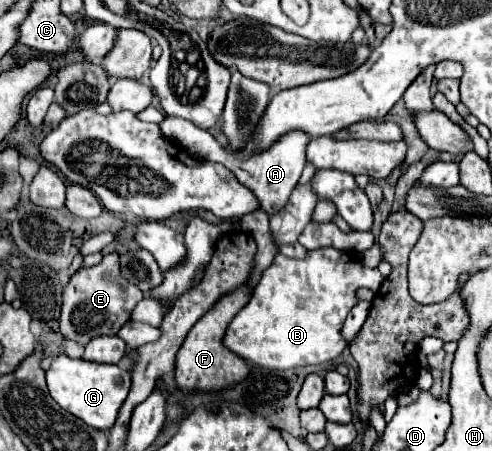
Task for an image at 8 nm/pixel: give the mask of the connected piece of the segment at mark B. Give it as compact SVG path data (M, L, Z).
M320 247L320 249L308 251L302 261L276 255L272 265L266 271L262 271L252 299L230 321L226 337L224 337L224 345L236 355L240 355L242 359L248 359L250 363L256 363L272 371L286 371L292 367L318 365L318 363L332 361L348 345L342 337L342 325L350 309L358 303L356 289L368 287L376 291L382 279L384 277L380 275L380 271L362 265L358 255L354 253L348 255L346 251L340 251L334 247Z

